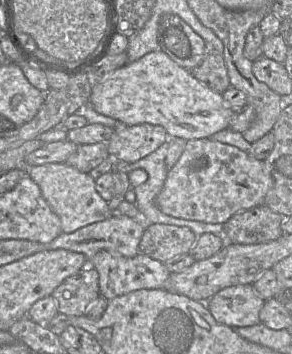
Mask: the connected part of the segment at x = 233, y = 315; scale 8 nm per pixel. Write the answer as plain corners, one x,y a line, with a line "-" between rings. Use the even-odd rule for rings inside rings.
242,284
223,288
205,303
218,323
239,328
260,323
259,313
264,302
265,300
257,294
252,284

